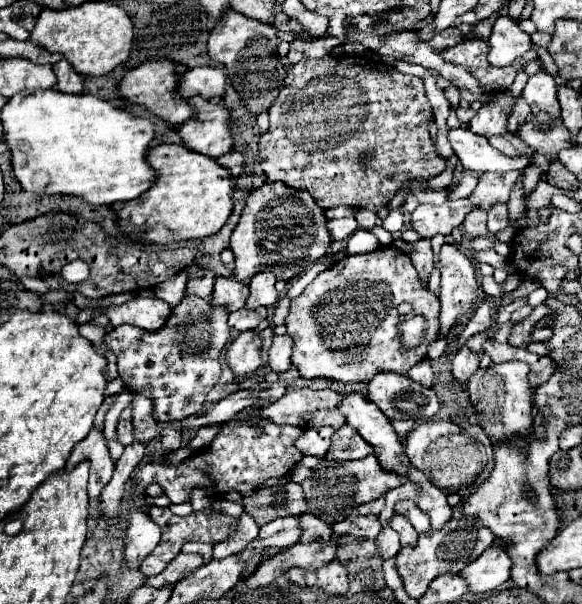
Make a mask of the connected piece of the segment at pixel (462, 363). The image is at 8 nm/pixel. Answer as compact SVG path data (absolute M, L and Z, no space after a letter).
M463 345L453 359L453 369L451 371L453 371L455 379L461 381L461 383L467 383L471 373L477 371L477 369L479 369L479 355L475 351L471 351L467 345Z

